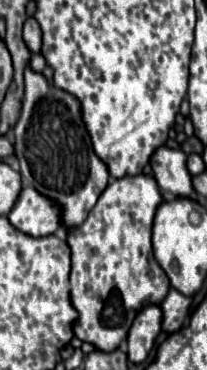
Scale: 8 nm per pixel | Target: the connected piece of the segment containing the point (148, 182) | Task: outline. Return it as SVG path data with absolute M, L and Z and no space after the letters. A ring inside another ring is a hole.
M134 175L122 177L118 181L108 183L104 193L98 197L94 209L88 219L66 233L66 243L72 255L70 269L70 301L78 313L74 321L74 335L80 341L92 343L98 351L114 351L126 339L128 329L136 317L136 313L148 305L160 305L166 293L170 291L170 279L164 269L158 265L152 253L152 221L156 209L164 203L164 197L158 189L158 183L152 175Z

